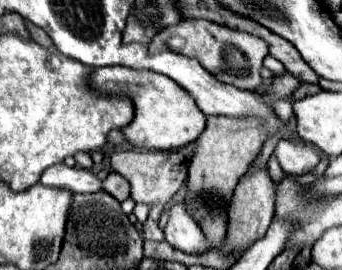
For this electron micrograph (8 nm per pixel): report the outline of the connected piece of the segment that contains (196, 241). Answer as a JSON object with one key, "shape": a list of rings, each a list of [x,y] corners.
{"shape":[[[176,204],[172,208],[172,214],[170,214],[170,220],[168,220],[164,234],[166,234],[168,244],[172,244],[174,248],[178,248],[186,254],[206,254],[208,252],[204,232],[188,216],[188,212],[184,210],[182,204]]]}

